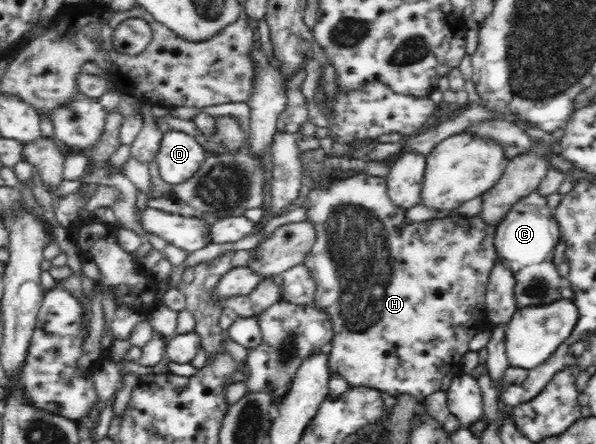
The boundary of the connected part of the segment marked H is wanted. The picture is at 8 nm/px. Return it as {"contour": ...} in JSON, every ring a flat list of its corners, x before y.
{"contour":[[356,173,346,179,336,180,322,189,314,189,304,204,310,206,309,221,315,221,317,236,304,263,312,270,317,285,314,302,322,306,333,321,333,338,328,344,330,369,332,374,342,376,351,387,368,386,378,391,387,391,390,395,411,394,420,402,433,390,441,388,441,381,447,371,461,365,463,355,468,352,470,339,483,327,489,327,486,315,485,292,489,270,497,256,495,237,497,223,489,223,481,214,471,217,455,216,445,219,427,220,423,223,403,224,400,230,395,227,403,222,404,208,396,207,387,196,385,179,369,173]]}

